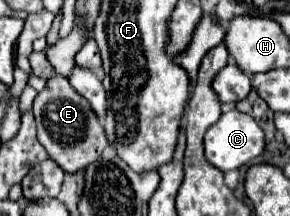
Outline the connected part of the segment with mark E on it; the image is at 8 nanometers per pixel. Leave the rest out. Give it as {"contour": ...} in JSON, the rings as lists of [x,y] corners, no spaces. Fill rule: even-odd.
{"contour":[[[53,75],[47,81],[45,89],[39,91],[35,97],[33,115],[37,121],[39,143],[43,143],[49,157],[55,163],[59,163],[61,169],[65,169],[69,173],[77,173],[101,157],[101,153],[107,145],[105,131],[103,131],[101,123],[97,121],[97,115],[93,113],[91,105],[79,93],[75,93],[75,89],[71,87],[67,77]]]}

